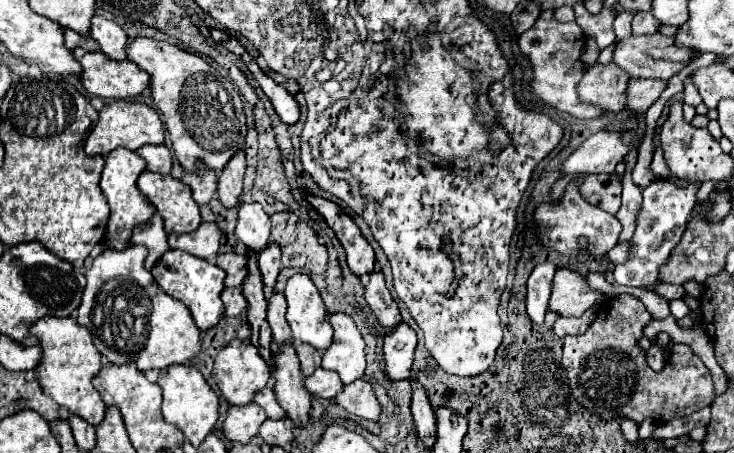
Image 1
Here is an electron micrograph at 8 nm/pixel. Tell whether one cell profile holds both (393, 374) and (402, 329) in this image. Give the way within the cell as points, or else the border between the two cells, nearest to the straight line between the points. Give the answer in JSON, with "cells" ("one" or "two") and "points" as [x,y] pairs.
{"cells":"one","points":[[411,344]]}

